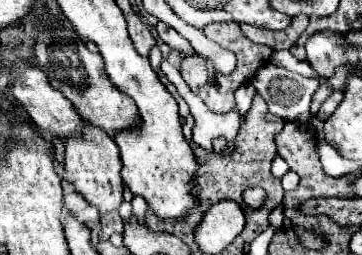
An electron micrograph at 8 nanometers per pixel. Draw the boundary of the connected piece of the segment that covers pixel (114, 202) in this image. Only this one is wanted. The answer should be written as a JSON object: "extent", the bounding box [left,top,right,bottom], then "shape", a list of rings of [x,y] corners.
{"extent":[62,125,124,213],"shape":[[[86,125],[82,135],[68,137],[62,177],[70,181],[76,187],[76,193],[82,195],[92,207],[96,207],[98,213],[110,213],[112,209],[118,209],[124,201],[124,183],[120,177],[120,167],[122,163],[118,157],[118,147],[108,133]]]}

